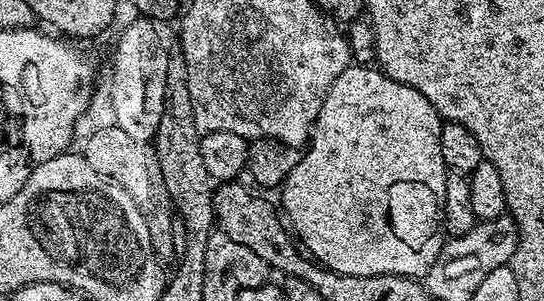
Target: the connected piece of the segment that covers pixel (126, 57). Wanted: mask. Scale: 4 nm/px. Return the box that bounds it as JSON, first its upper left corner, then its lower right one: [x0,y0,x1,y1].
[110,19,170,143]

